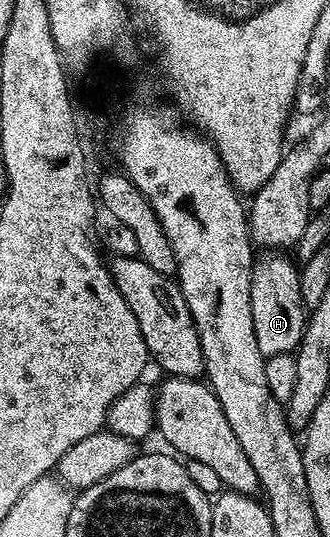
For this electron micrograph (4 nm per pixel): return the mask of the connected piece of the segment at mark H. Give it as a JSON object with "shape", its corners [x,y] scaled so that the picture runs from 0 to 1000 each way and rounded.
{"shape":[[[821,469],[800,477],[803,480],[797,484],[791,484],[791,480],[776,482],[767,493],[764,525],[761,525],[761,588],[764,588],[764,601],[770,605],[773,633],[782,635],[785,652],[794,661],[800,661],[803,665],[815,665],[821,661],[852,661],[852,659],[885,657],[897,650],[903,639],[912,637],[915,618],[924,611],[930,579],[915,566],[915,553],[912,549],[906,549],[909,508],[906,508],[903,497],[897,495],[897,490],[882,480],[876,484],[870,479],[864,479],[870,475],[845,469]]]}

